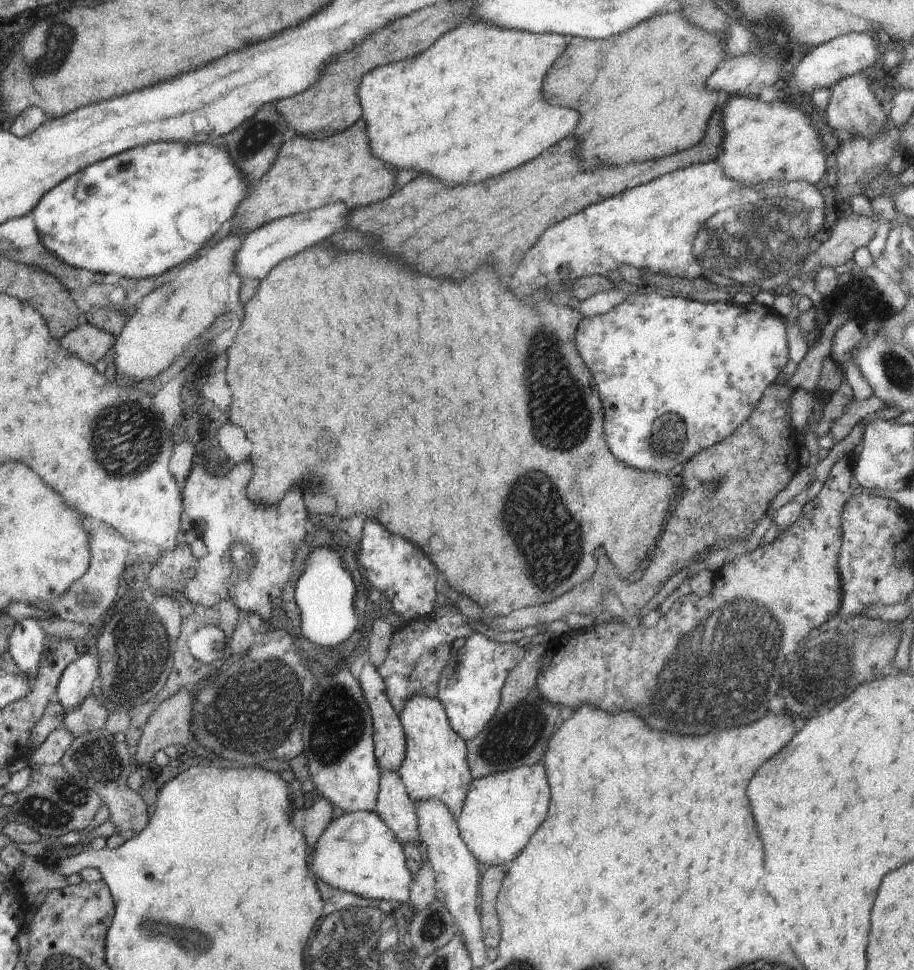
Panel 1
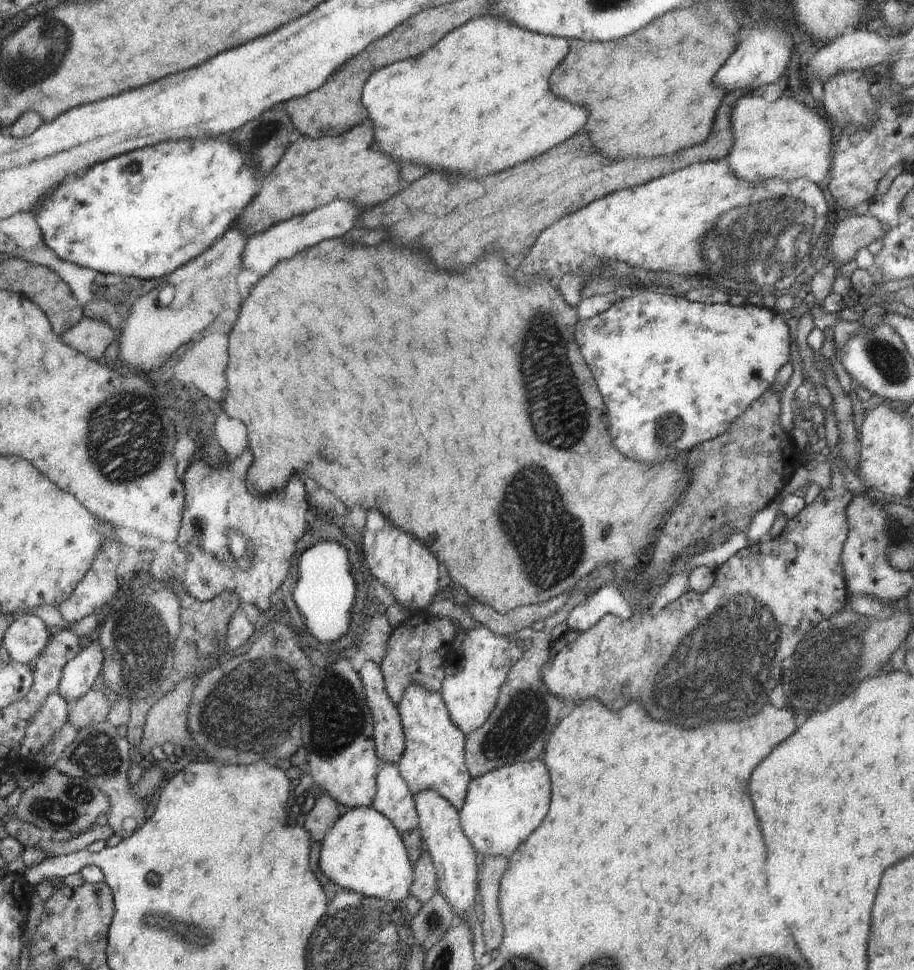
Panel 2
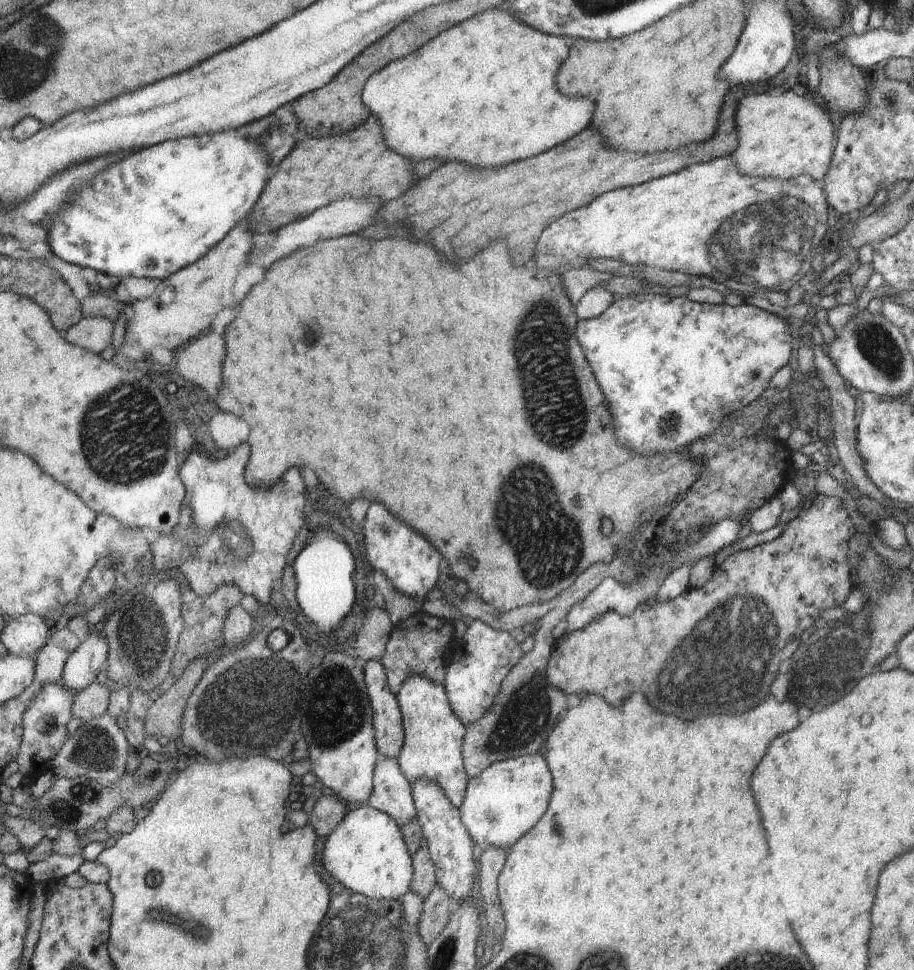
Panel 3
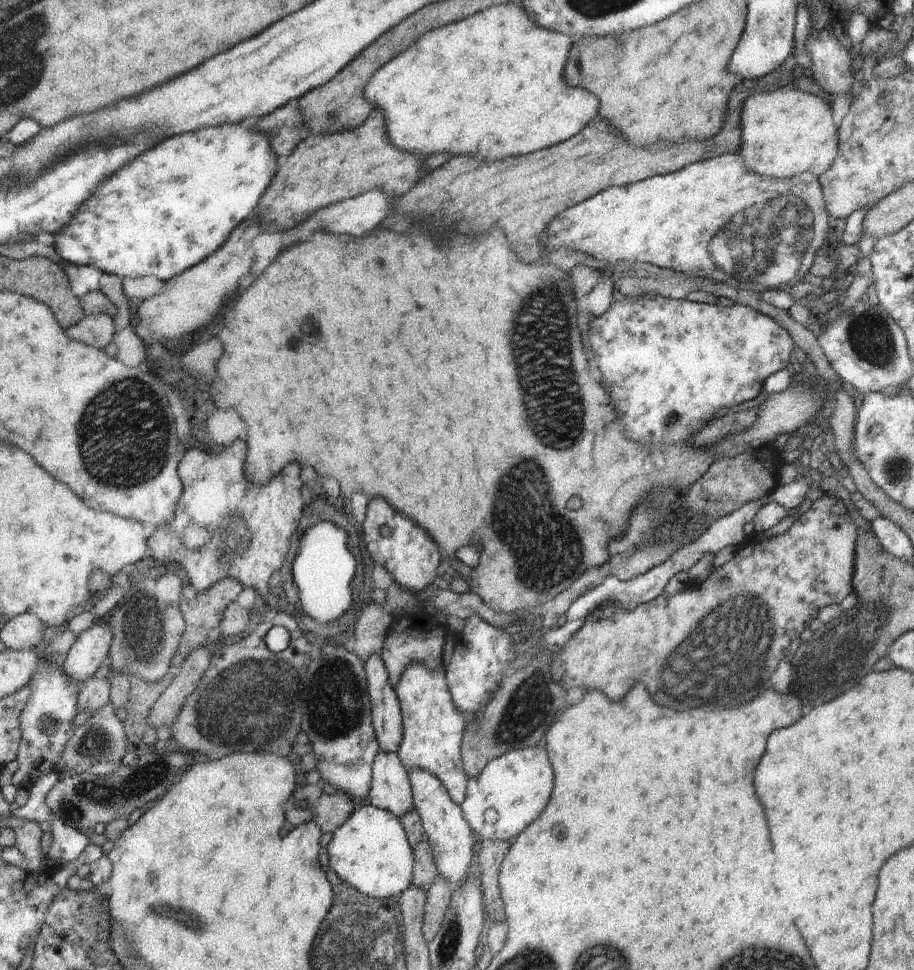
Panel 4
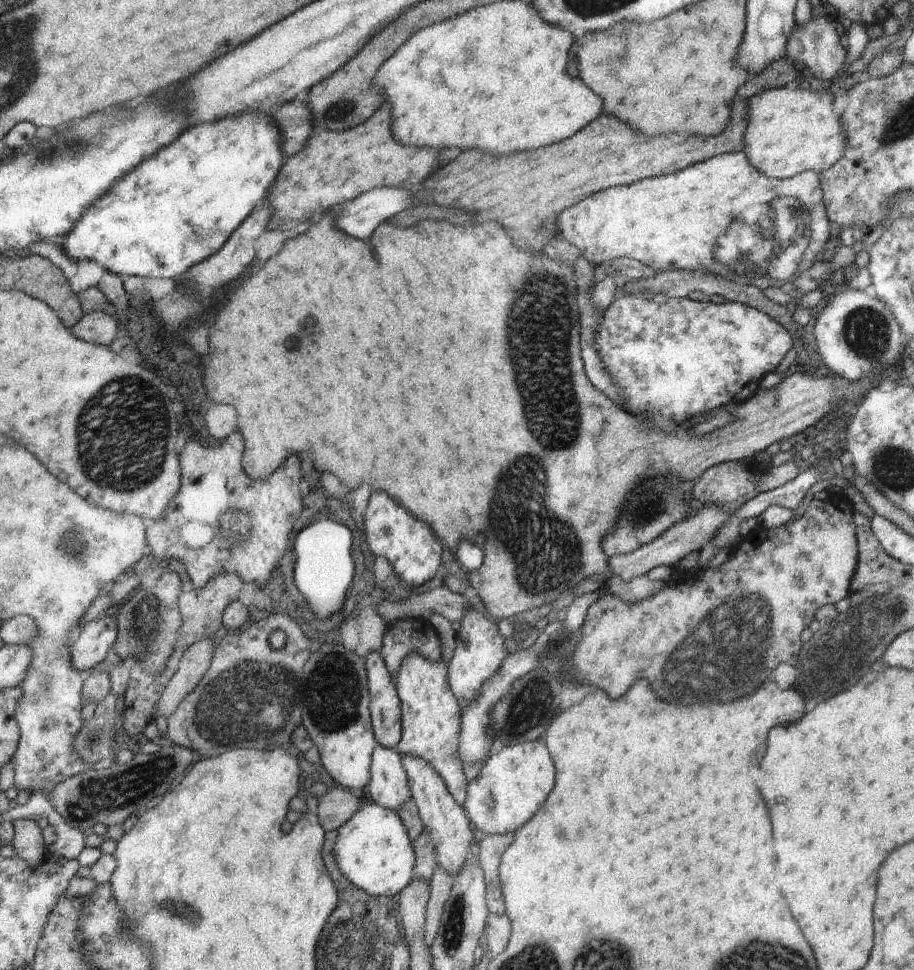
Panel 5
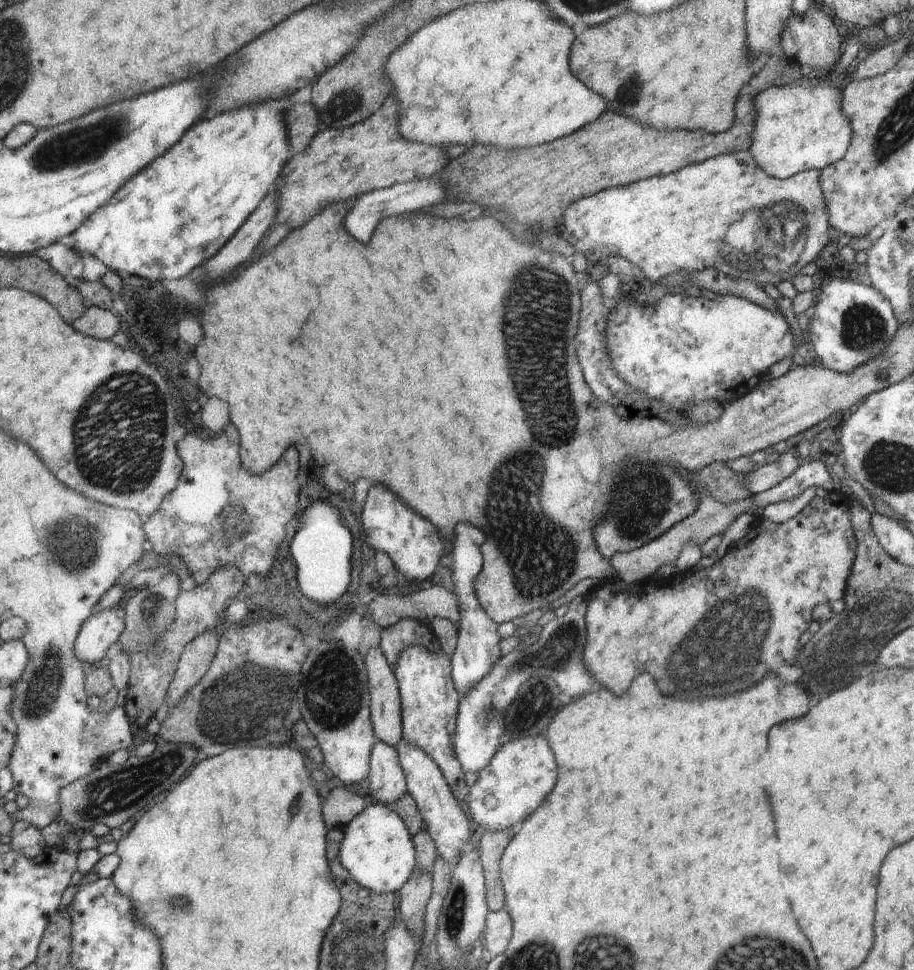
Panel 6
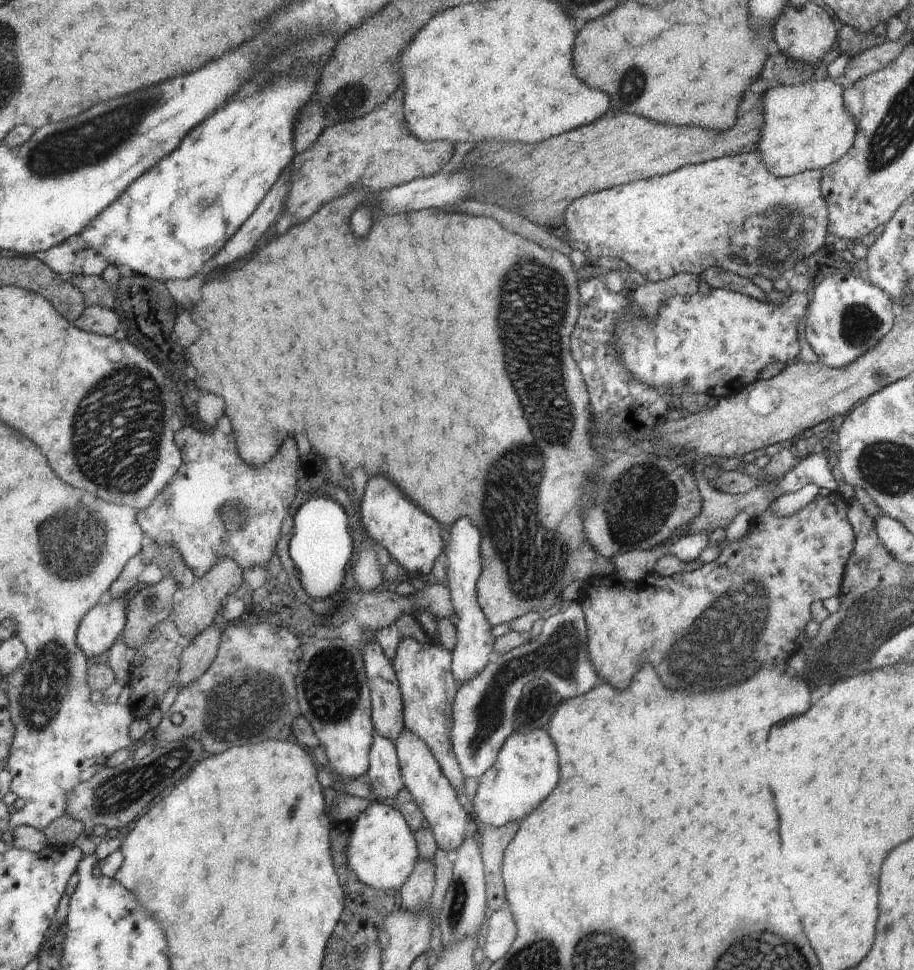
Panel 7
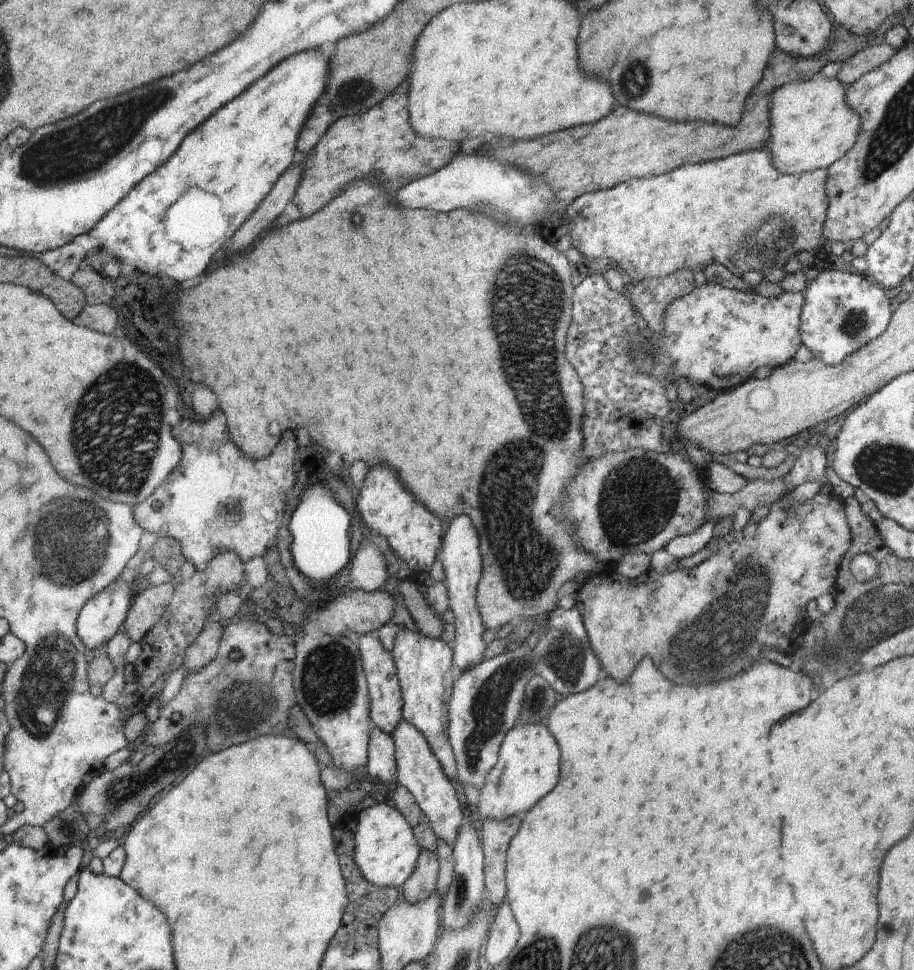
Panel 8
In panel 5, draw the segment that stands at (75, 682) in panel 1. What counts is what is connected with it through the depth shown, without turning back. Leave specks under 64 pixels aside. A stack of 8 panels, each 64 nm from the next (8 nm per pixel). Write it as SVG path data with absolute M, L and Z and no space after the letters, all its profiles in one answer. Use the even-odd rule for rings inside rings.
M99 616L78 631L70 646L70 664L78 672L91 672L114 645L118 626L114 617Z

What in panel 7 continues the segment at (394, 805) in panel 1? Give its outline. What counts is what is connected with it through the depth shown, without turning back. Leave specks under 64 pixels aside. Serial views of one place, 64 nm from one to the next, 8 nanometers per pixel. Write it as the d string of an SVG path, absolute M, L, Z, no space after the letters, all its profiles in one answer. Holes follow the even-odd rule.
M376 729L372 732L372 746L369 752L368 778L370 787L377 796L394 798L405 784L400 774L395 742L380 736Z

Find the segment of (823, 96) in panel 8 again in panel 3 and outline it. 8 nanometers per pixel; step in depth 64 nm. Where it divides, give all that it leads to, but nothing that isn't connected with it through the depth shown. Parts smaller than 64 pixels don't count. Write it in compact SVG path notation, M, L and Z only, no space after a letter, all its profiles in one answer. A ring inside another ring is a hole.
M786 90L780 96L770 96L768 93L745 96L736 110L738 146L731 154L732 160L744 176L792 180L798 175L808 175L821 183L834 152L834 124L828 114L824 105L816 104L810 96L799 97L792 90Z

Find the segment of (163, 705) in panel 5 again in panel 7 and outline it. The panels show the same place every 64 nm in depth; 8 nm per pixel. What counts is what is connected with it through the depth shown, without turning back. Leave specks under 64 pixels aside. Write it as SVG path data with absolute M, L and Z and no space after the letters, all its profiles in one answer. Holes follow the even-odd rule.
M214 622L183 650L177 676L178 690L198 680L216 658L221 631Z

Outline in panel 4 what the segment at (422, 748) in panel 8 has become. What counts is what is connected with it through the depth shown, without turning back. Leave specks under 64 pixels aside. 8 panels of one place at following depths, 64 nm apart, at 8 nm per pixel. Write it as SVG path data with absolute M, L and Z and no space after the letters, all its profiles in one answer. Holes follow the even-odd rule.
M410 768L408 776L414 807L420 815L425 832L424 837L430 843L437 876L451 885L453 891L458 890L471 875L469 868L476 842L472 836L473 832L464 818L462 808L448 796L444 784L434 774L430 774L428 770L422 770L421 768Z

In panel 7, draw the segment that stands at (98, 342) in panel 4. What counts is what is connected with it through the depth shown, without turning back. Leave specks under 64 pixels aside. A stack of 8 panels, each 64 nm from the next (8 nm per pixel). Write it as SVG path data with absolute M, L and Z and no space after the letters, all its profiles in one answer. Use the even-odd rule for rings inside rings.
M90 305L84 309L80 318L77 318L73 325L84 332L113 337L120 327L120 318L115 309Z

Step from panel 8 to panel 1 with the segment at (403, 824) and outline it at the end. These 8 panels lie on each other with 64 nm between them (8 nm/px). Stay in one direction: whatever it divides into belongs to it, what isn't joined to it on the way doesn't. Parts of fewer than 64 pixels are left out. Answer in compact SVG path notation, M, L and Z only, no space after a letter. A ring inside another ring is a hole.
M375 812L344 813L334 818L315 844L312 856L314 878L326 882L330 888L370 900L409 903L413 878L406 864L403 844Z

